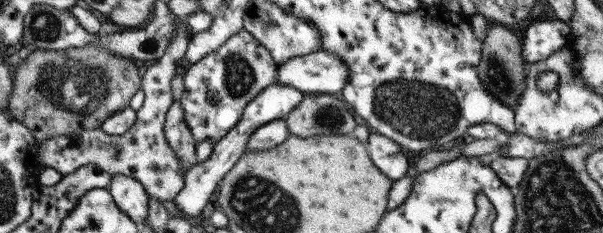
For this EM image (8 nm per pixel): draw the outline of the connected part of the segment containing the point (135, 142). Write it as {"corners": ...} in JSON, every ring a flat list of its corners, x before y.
{"corners":[[184,17,176,18,179,23,175,36,170,40,165,54,145,70,141,77,141,94,145,96,142,107,136,111,136,121,122,135,108,135,101,128,82,130,79,134,54,136,38,144,37,164,52,168,62,176,69,175,88,164,109,173,111,177,126,176,142,183,146,194,156,200,173,201,184,189,185,175,180,159,164,138,164,119,173,103,172,79,183,69,183,57,187,52,189,37,185,31]]}

